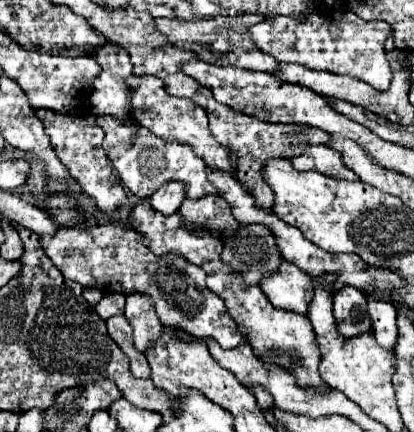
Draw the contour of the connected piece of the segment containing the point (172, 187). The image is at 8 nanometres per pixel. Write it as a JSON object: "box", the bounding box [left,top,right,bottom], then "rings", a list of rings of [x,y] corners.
{"box":[149,182,185,216],"rings":[[[165,182],[157,192],[149,196],[151,208],[161,212],[163,216],[177,212],[183,200],[185,200],[185,190],[181,182]]]}

